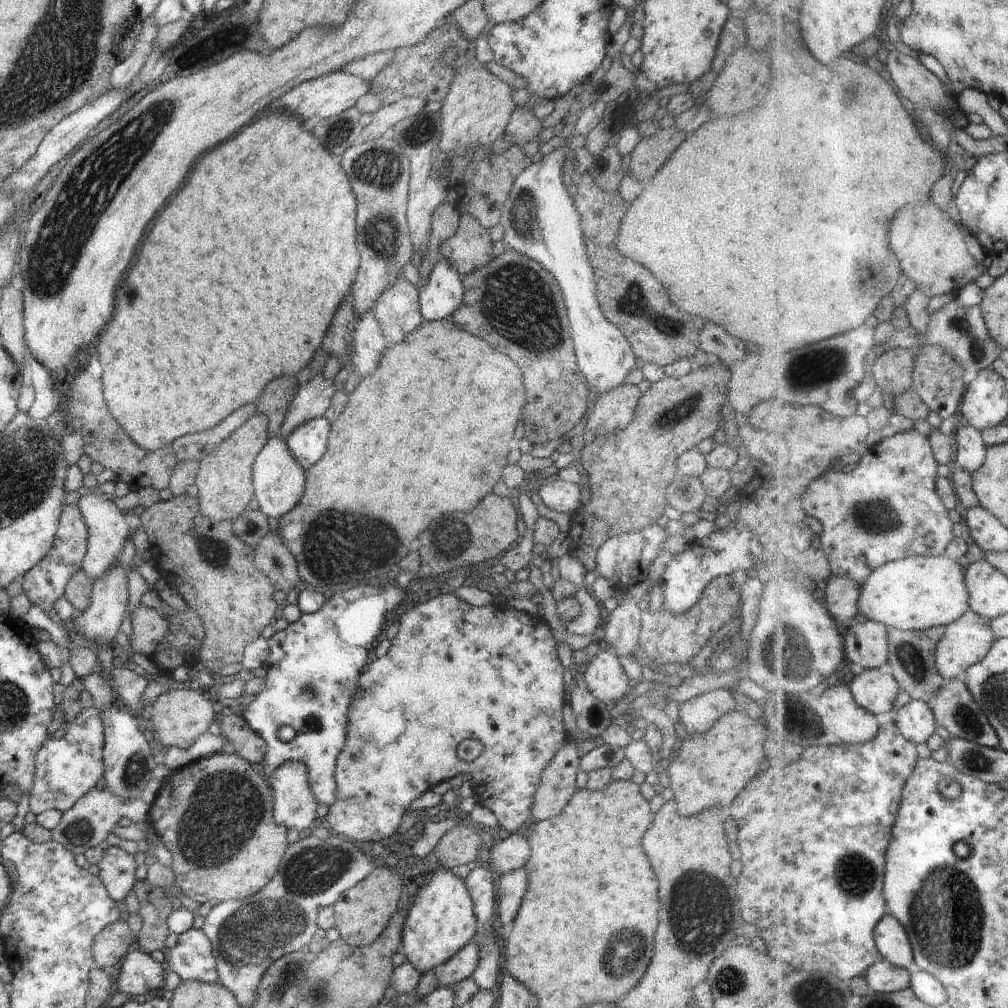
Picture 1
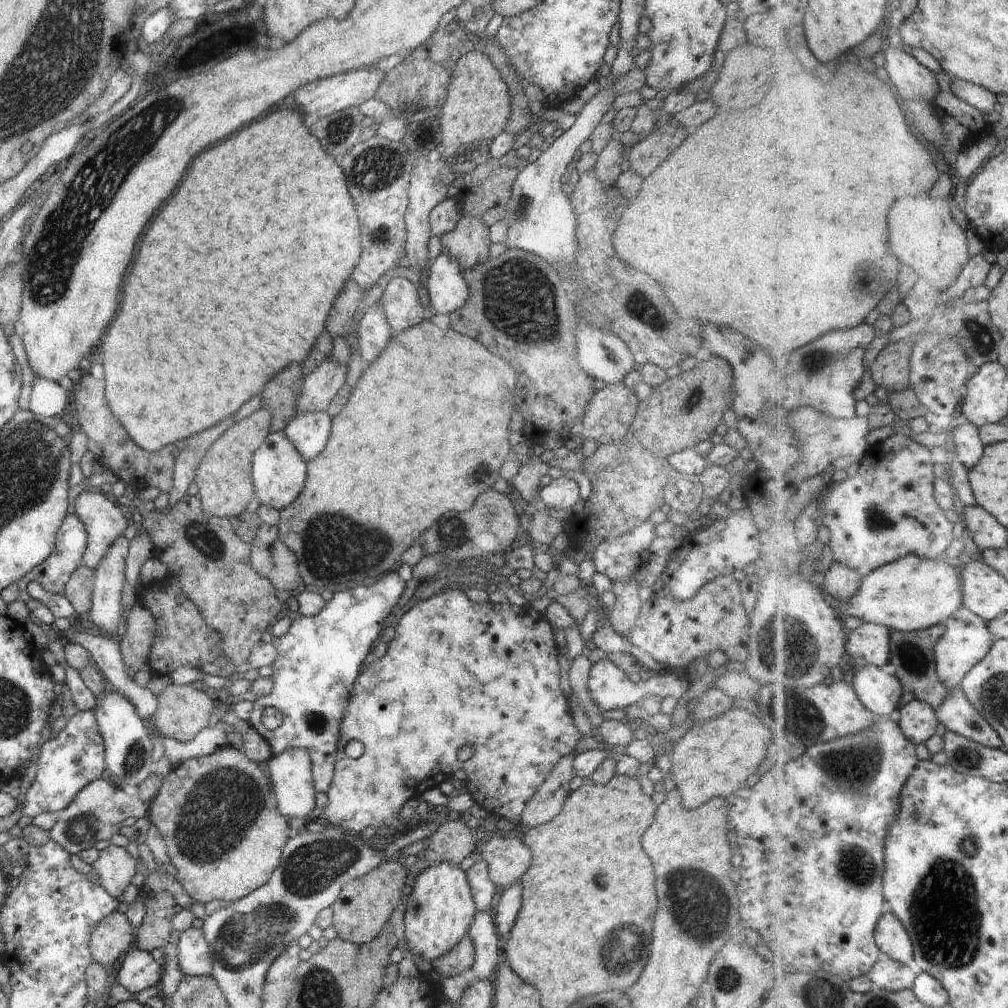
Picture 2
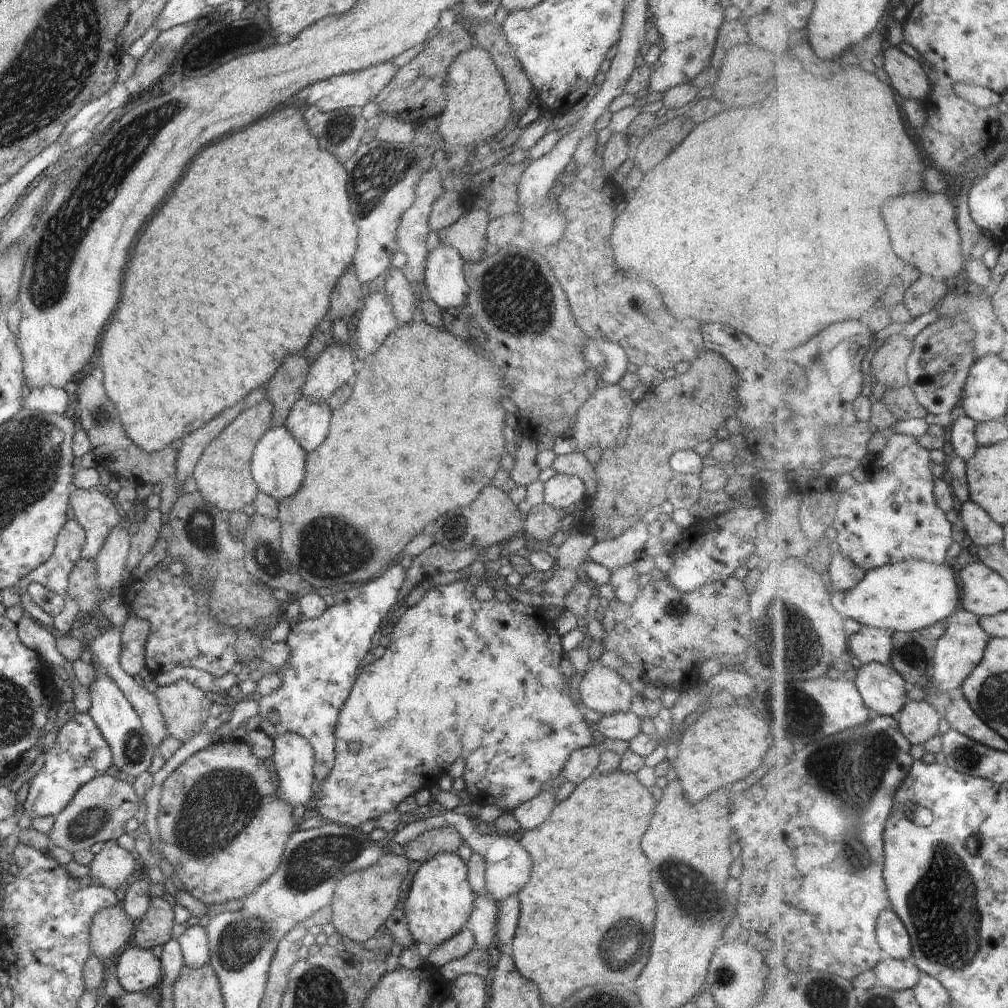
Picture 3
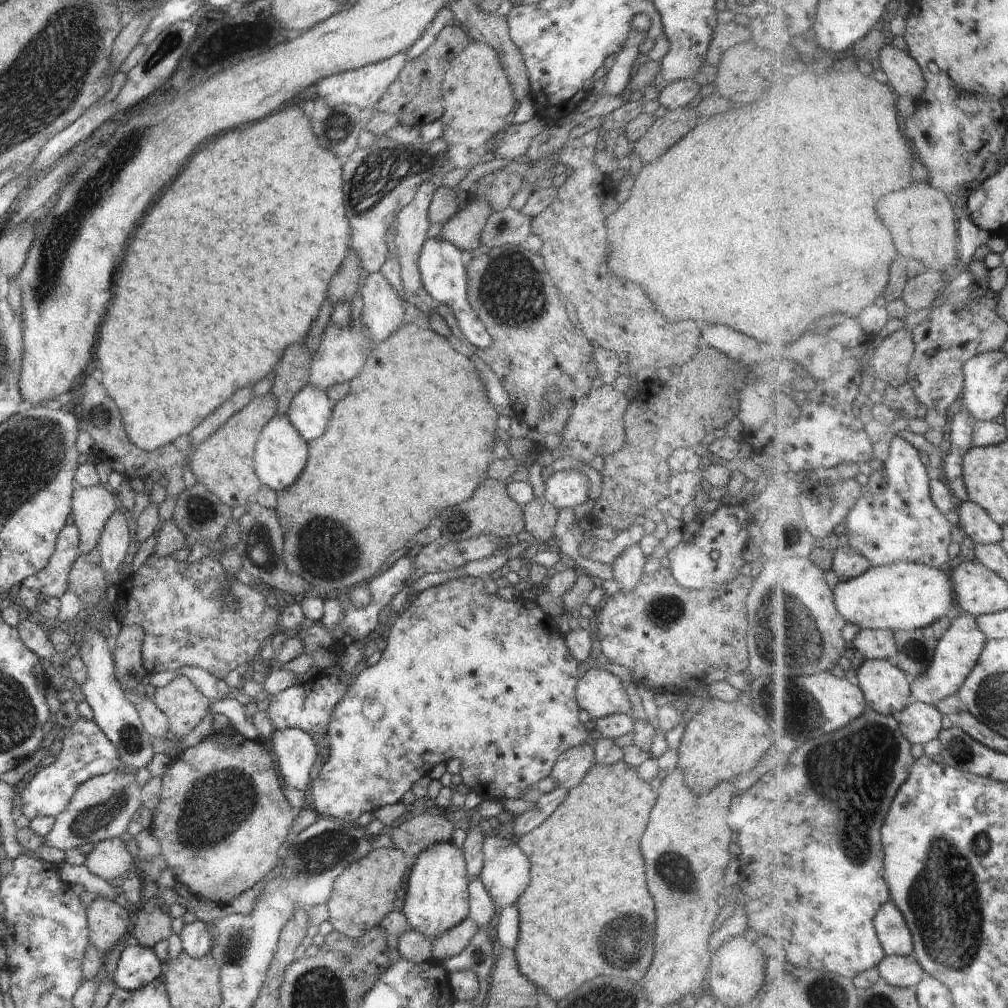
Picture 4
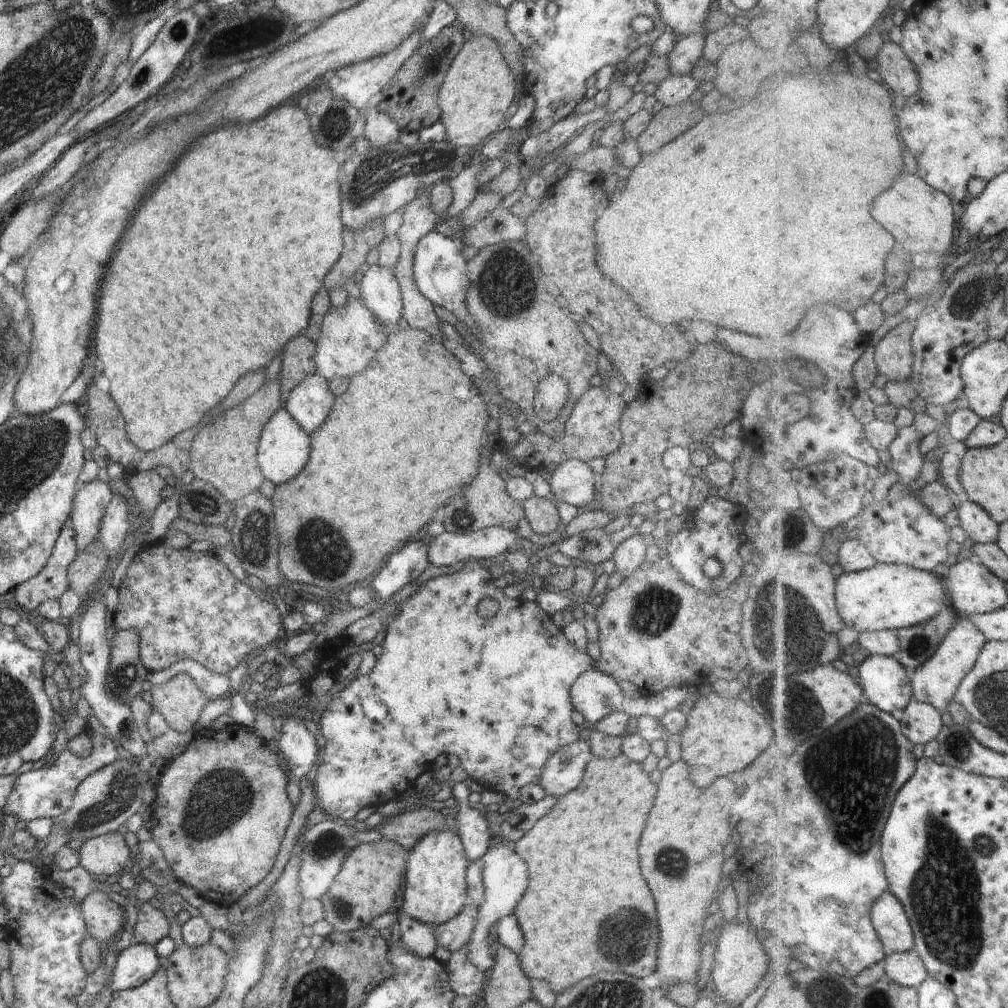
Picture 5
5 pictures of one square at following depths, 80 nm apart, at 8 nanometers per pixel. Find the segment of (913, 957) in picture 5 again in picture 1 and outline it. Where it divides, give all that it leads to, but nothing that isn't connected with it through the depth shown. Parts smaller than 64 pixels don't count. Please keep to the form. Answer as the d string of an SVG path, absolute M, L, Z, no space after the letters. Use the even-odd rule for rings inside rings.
M882 957L872 966L867 978L875 993L896 993L910 987L912 972L898 968Z

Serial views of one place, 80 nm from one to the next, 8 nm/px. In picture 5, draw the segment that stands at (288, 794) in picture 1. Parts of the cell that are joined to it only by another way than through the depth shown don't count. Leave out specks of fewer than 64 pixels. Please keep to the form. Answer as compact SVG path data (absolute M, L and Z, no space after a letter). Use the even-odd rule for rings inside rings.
M297 712L281 718L280 730L276 749L288 760L290 779L300 782L318 758L318 742L298 718Z

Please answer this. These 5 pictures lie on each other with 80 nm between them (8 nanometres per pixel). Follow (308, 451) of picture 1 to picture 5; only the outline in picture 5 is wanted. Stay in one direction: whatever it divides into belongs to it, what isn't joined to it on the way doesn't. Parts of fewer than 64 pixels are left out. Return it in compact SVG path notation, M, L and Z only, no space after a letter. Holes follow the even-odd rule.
M316 372L307 374L290 392L284 408L287 413L297 422L301 429L312 437L313 432L328 418L335 397L329 389L329 382Z

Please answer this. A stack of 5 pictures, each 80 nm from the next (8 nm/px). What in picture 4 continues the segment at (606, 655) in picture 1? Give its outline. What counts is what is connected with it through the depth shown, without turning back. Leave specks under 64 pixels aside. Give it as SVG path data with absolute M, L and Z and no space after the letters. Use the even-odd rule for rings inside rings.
M584 668L575 688L577 705L594 721L620 713L633 716L634 708L625 689L616 675L600 668Z

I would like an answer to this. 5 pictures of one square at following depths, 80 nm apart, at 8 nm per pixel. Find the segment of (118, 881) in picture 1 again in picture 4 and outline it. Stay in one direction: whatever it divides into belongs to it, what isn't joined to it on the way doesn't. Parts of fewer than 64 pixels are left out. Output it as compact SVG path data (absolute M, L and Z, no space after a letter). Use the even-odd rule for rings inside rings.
M116 837L94 843L92 851L86 854L83 865L92 874L115 884L117 878L135 871L135 862L130 848L120 837Z

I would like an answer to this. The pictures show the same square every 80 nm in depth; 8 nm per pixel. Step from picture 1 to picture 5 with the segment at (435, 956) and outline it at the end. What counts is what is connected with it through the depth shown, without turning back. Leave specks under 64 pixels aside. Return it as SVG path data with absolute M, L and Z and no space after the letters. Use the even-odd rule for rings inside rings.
M446 826L443 831L432 831L420 837L408 852L405 868L407 885L402 894L404 901L401 912L430 928L455 917L469 901L465 881L469 860L460 837Z

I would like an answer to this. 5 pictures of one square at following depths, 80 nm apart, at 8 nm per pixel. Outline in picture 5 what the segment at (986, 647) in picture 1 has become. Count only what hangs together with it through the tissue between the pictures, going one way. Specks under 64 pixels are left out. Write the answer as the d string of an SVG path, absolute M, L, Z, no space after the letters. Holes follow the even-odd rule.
M971 616L959 619L957 627L939 646L939 652L926 665L910 673L914 700L933 704L942 712L948 710L959 693L959 688L972 670L976 668L987 642L984 633L978 628Z

